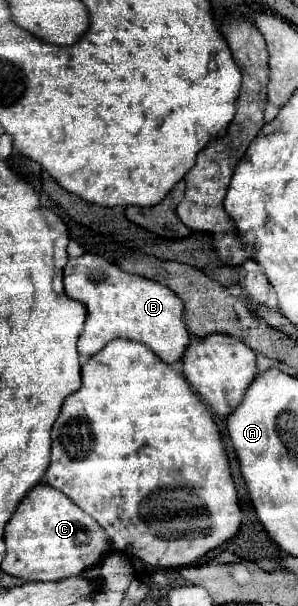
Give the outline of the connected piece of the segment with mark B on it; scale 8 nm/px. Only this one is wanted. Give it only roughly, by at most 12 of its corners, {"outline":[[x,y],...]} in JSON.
{"outline":[[98,255],[68,259],[64,291],[88,307],[92,357],[122,337],[174,363],[184,305],[158,281]]}

